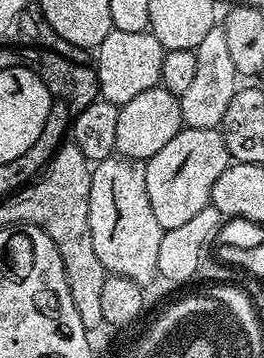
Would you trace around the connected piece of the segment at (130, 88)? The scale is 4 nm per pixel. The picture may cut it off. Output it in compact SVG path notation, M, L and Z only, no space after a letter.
M114 29L104 36L96 51L96 73L98 76L98 92L104 99L118 107L128 104L128 100L140 96L140 92L148 92L148 88L159 85L162 77L160 68L164 68L166 50L149 30L144 32L120 32Z

